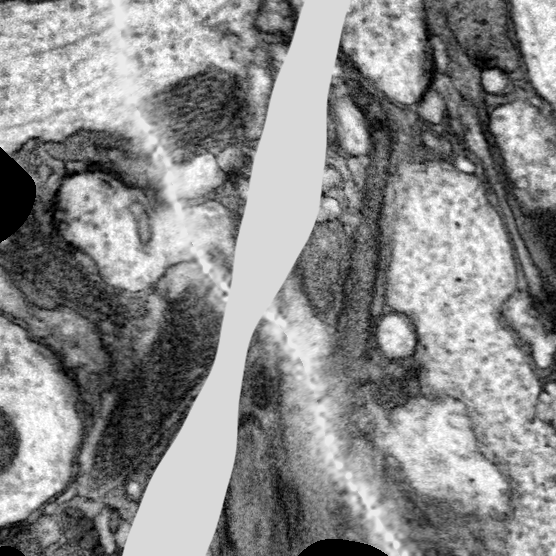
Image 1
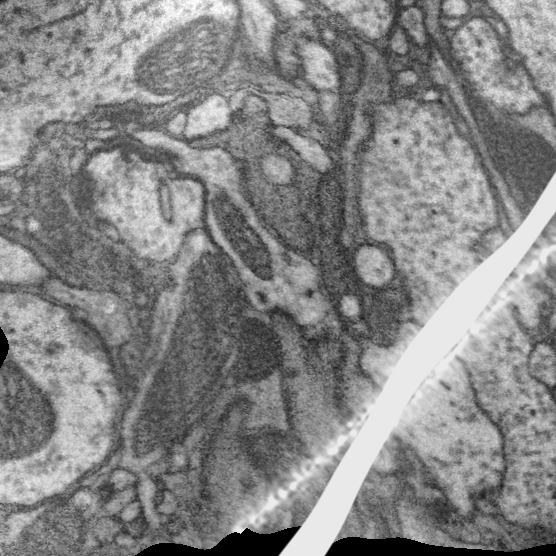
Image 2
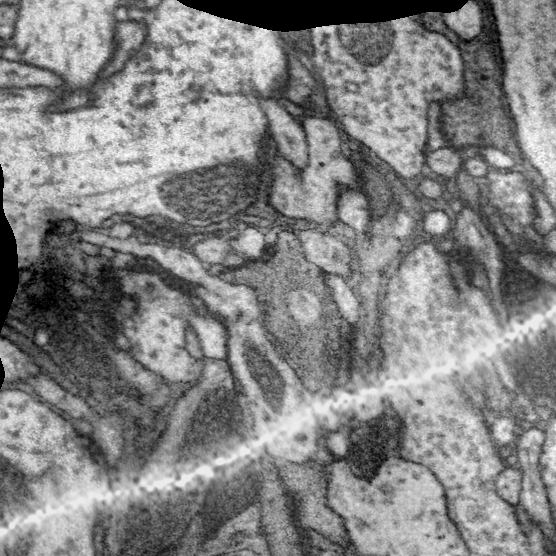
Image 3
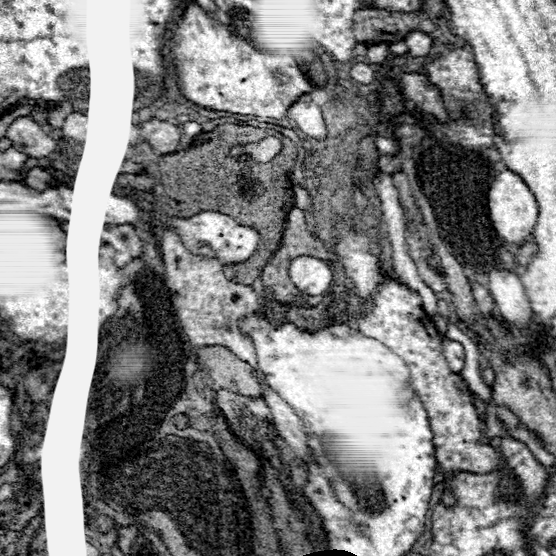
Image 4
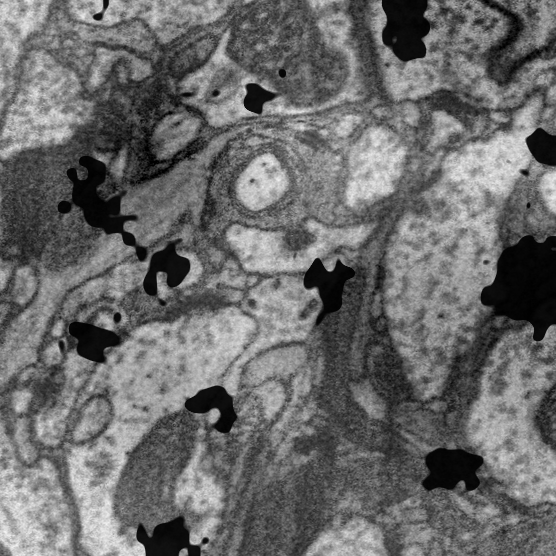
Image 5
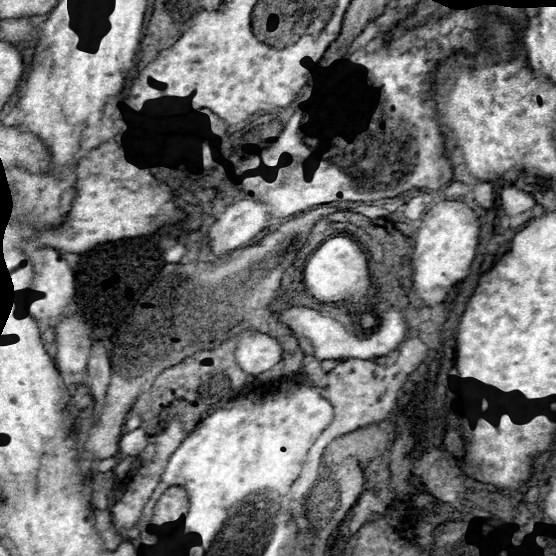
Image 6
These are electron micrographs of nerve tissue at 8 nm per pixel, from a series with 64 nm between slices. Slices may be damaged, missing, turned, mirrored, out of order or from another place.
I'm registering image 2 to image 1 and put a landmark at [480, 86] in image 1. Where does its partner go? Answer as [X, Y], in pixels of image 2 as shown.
[439, 11]

